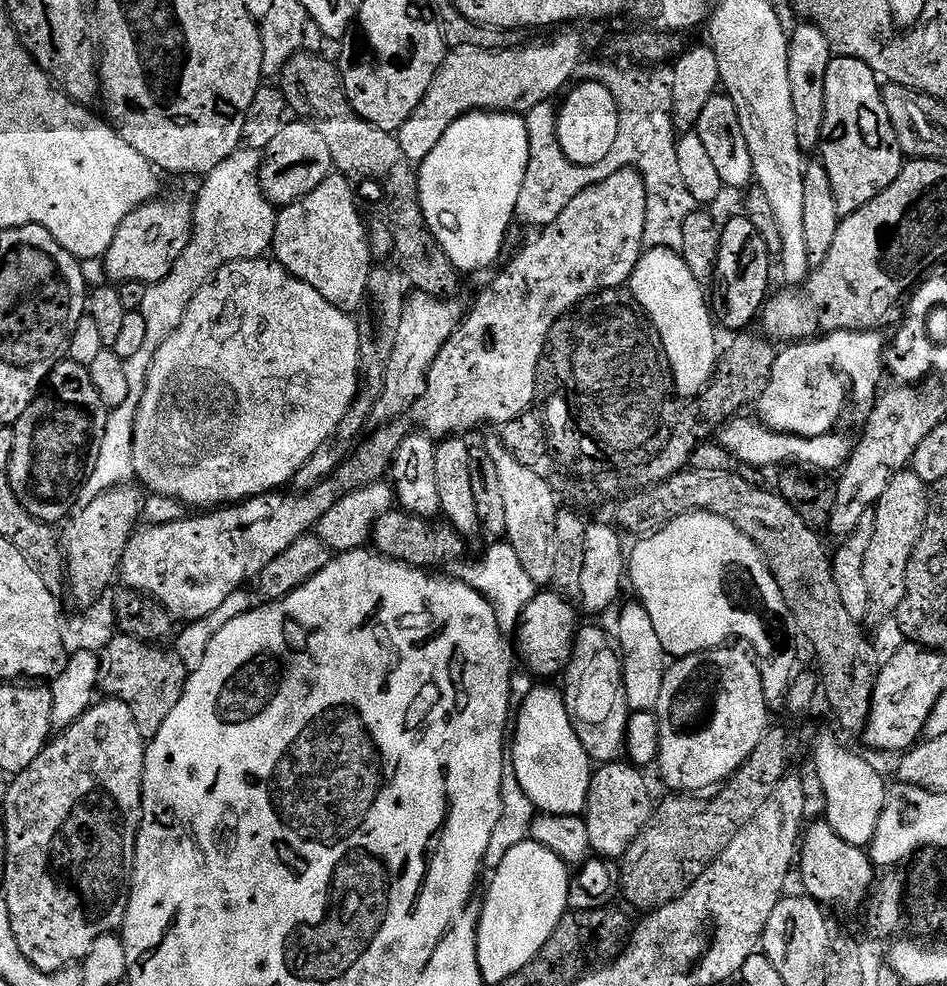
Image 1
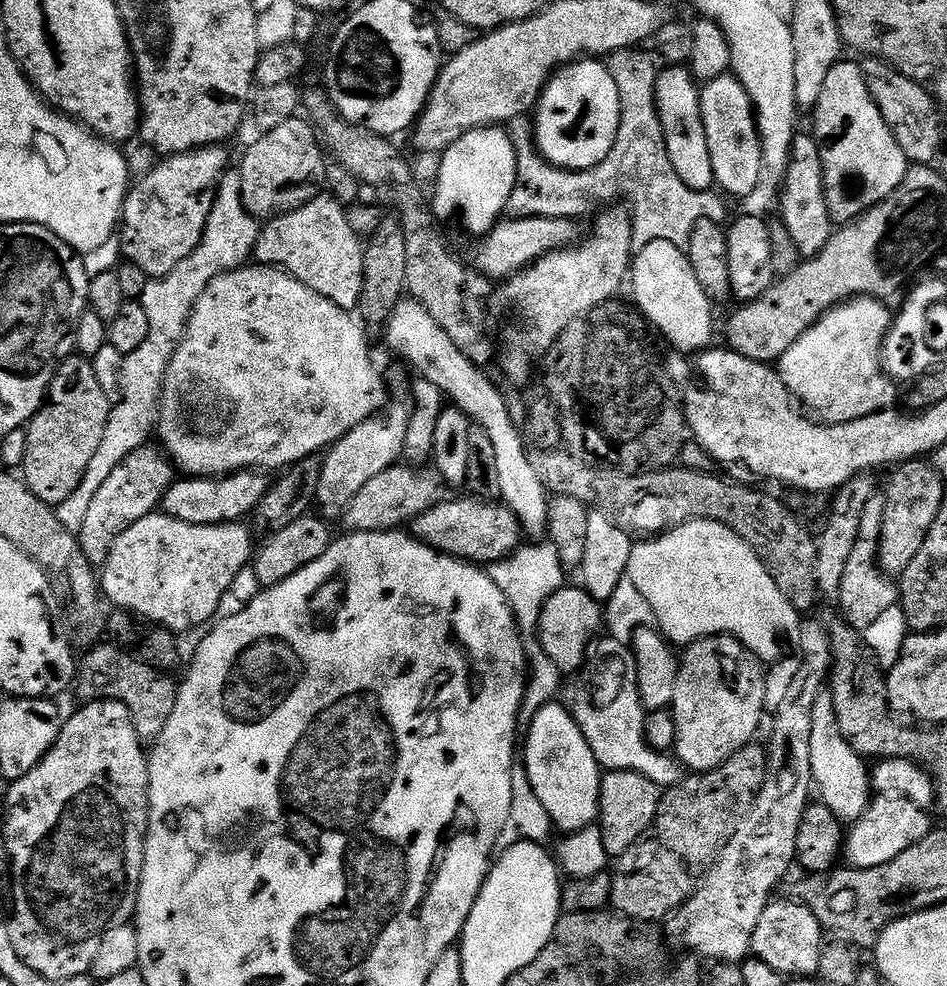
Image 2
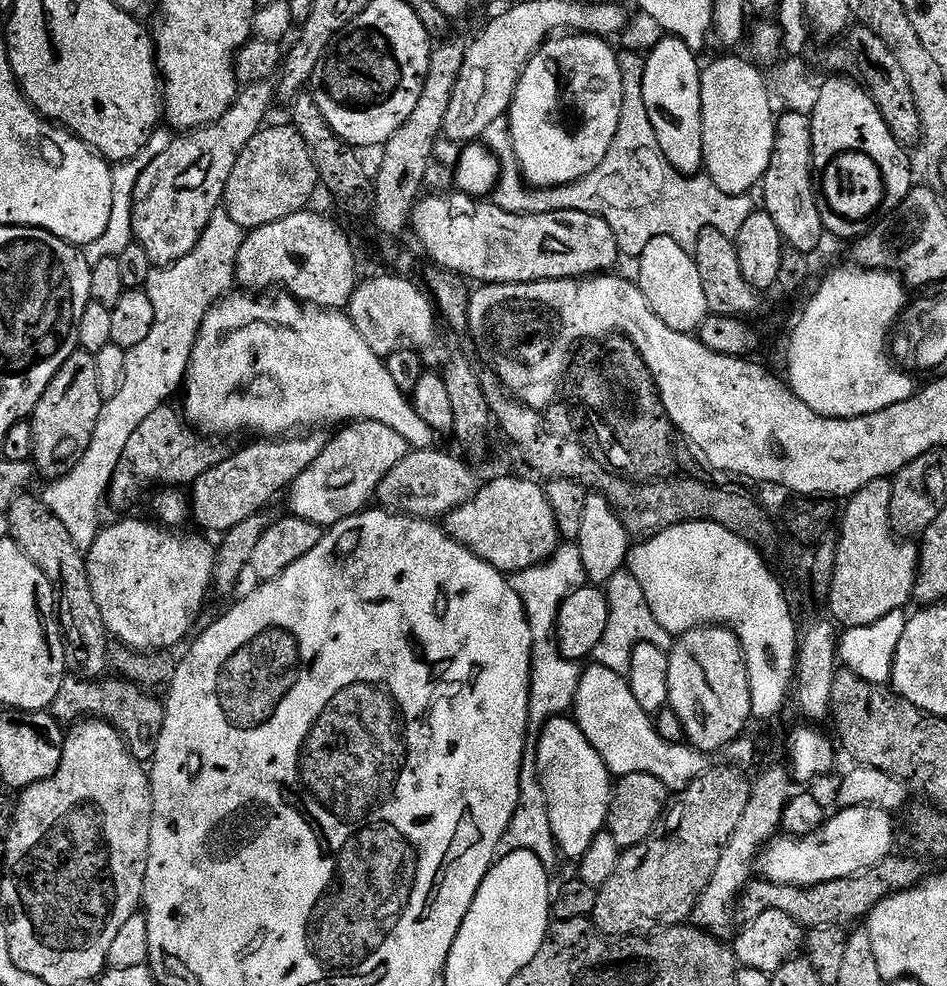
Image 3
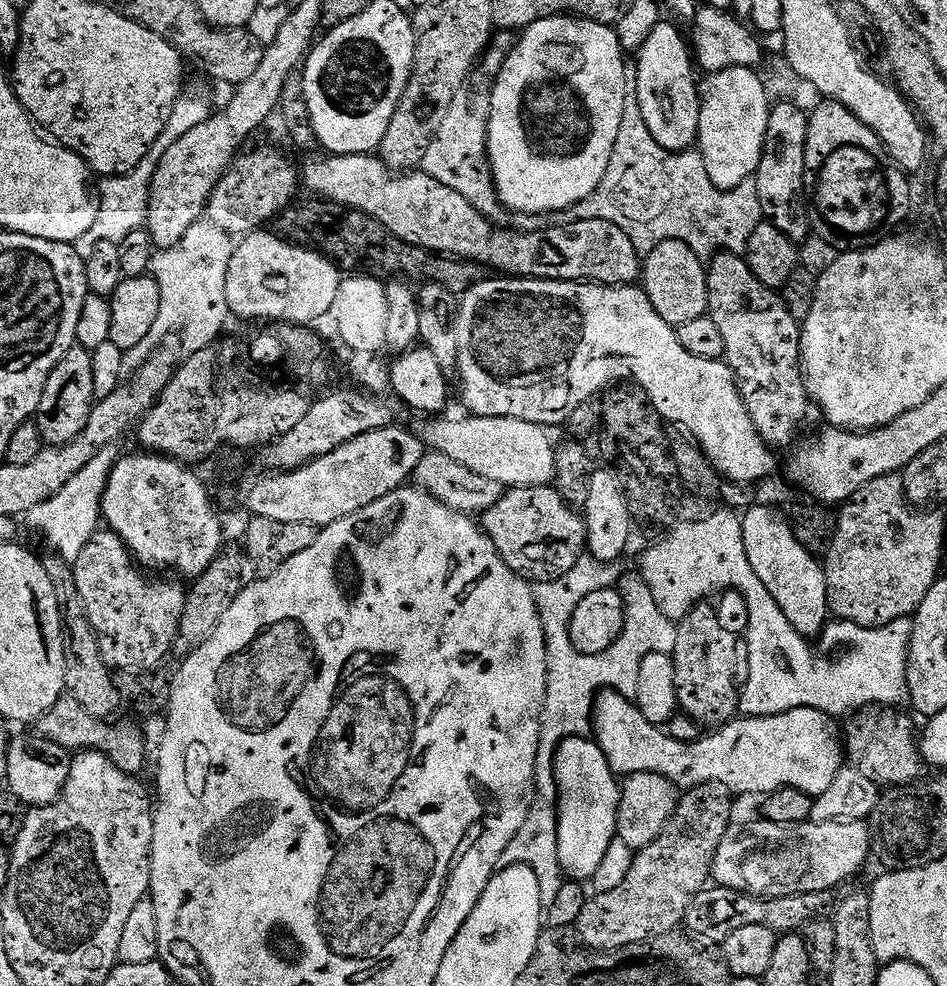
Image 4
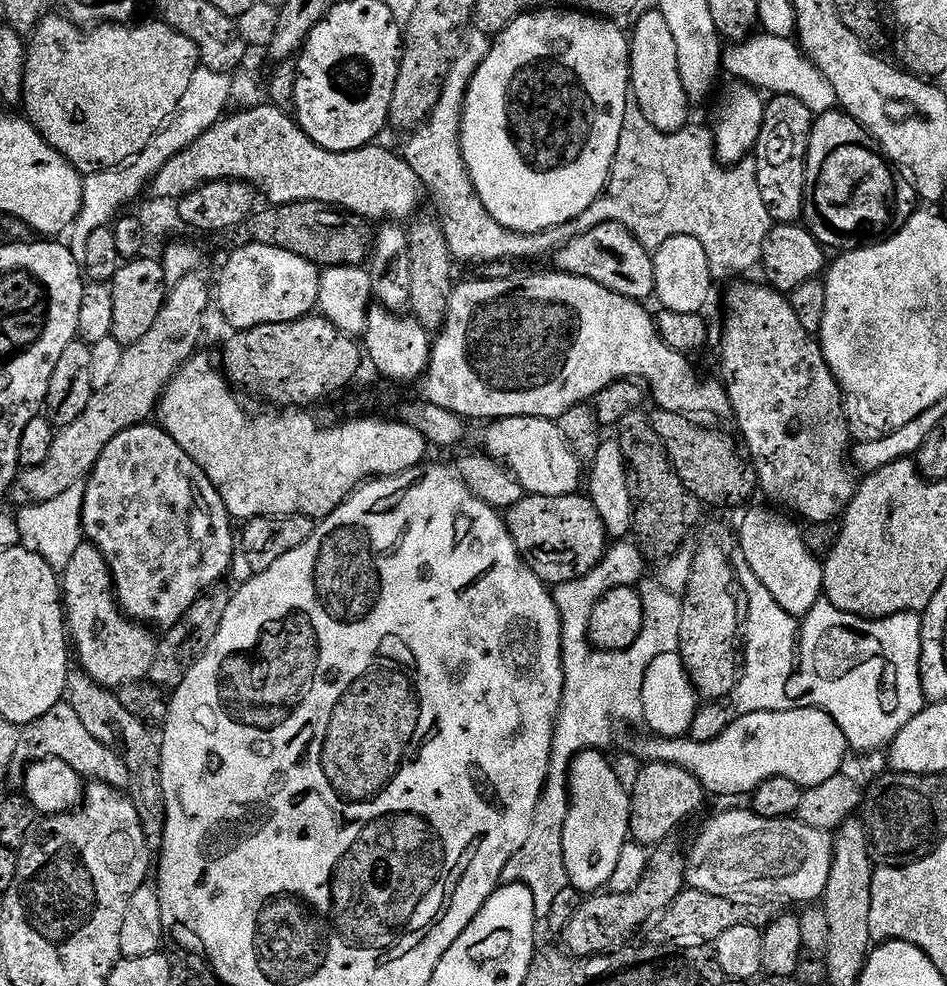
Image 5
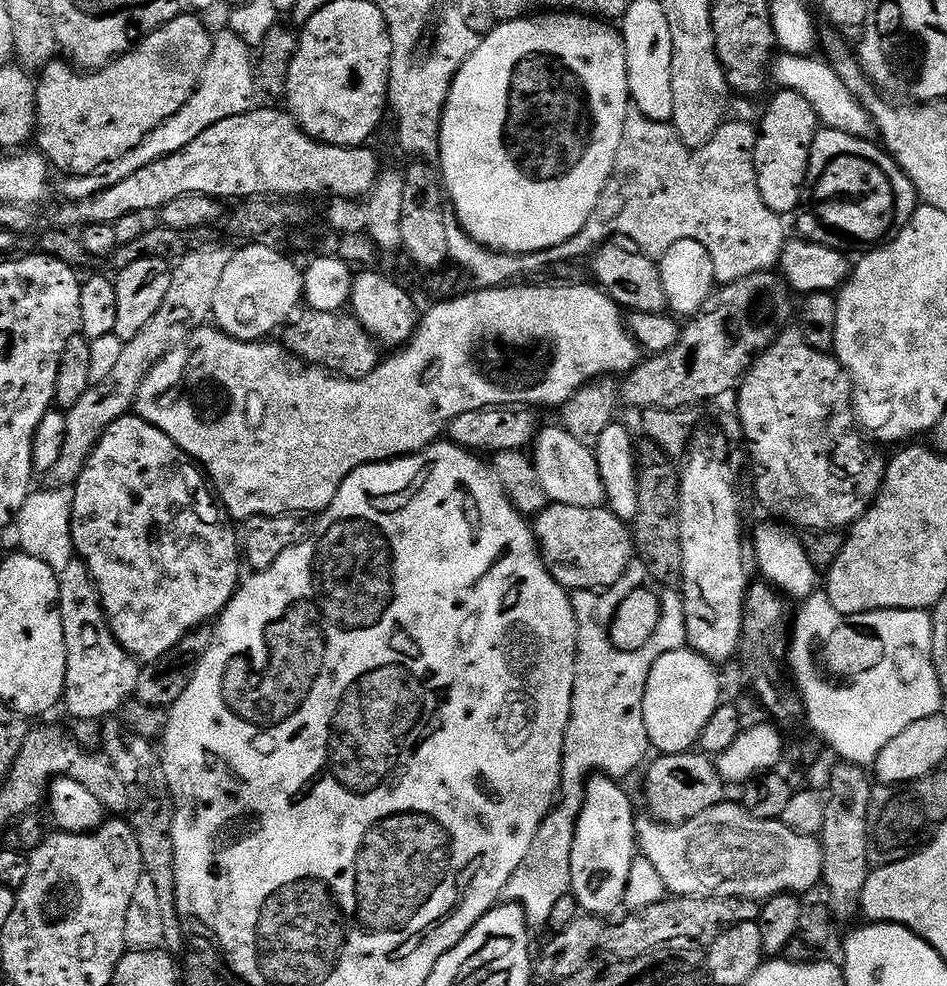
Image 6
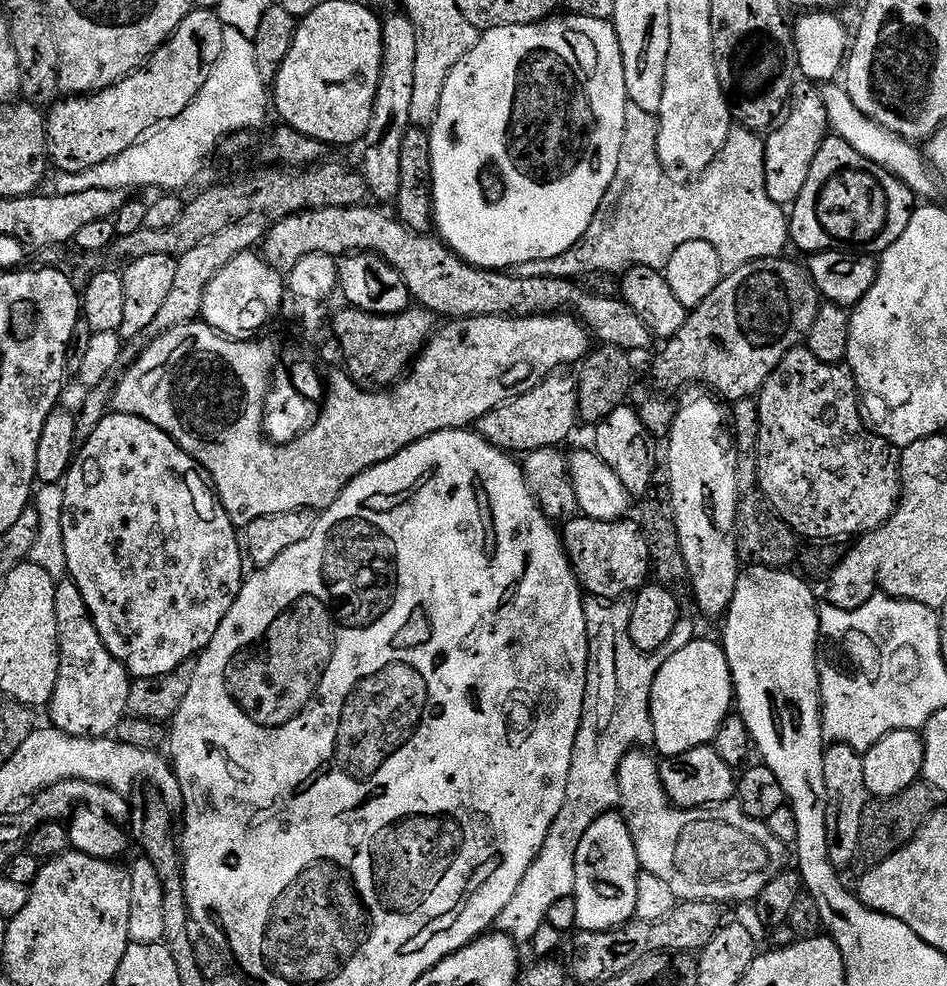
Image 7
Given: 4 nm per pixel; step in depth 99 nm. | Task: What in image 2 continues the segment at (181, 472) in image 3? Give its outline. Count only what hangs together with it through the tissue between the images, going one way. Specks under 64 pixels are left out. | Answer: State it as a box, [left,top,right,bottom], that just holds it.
[78,446,178,566]

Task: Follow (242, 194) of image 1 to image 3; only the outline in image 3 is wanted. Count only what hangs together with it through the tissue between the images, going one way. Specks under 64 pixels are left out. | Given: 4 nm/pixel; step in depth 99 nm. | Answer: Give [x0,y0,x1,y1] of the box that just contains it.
[42,210,245,550]

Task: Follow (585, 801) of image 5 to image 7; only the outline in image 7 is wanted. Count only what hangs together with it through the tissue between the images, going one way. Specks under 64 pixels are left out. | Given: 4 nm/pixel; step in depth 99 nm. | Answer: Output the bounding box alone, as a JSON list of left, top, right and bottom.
[574,810,641,932]

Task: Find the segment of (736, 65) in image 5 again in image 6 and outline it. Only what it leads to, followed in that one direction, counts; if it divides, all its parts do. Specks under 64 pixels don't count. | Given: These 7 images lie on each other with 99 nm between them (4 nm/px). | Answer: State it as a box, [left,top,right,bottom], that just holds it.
[770,55,874,137]

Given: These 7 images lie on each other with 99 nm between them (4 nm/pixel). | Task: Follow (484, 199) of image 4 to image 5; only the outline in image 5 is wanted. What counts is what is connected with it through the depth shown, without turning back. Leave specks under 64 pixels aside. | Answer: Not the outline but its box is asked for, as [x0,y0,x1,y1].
[402,67,518,265]

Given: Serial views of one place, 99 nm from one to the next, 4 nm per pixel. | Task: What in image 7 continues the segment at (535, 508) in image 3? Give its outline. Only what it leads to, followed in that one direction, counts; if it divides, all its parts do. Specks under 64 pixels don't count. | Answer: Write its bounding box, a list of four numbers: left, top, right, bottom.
[562,514,652,600]

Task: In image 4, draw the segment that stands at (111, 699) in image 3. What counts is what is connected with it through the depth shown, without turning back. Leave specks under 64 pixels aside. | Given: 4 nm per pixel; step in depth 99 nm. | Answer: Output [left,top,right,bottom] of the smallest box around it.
[38,694,150,777]

